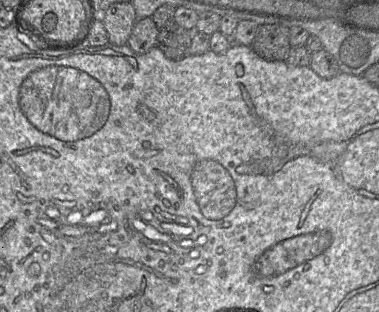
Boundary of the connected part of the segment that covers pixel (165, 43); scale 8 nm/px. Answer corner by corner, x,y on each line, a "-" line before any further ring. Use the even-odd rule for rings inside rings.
175,23
160,27
158,30
158,48
166,58
181,60
190,56
191,31

